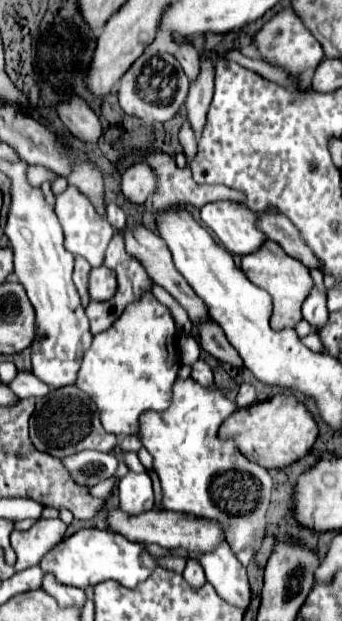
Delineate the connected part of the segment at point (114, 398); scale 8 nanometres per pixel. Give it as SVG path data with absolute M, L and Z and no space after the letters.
M146 292L108 330L94 336L84 354L76 386L96 402L104 428L118 438L126 438L140 430L140 416L146 410L164 412L170 406L178 368L176 326L170 310L152 292Z

